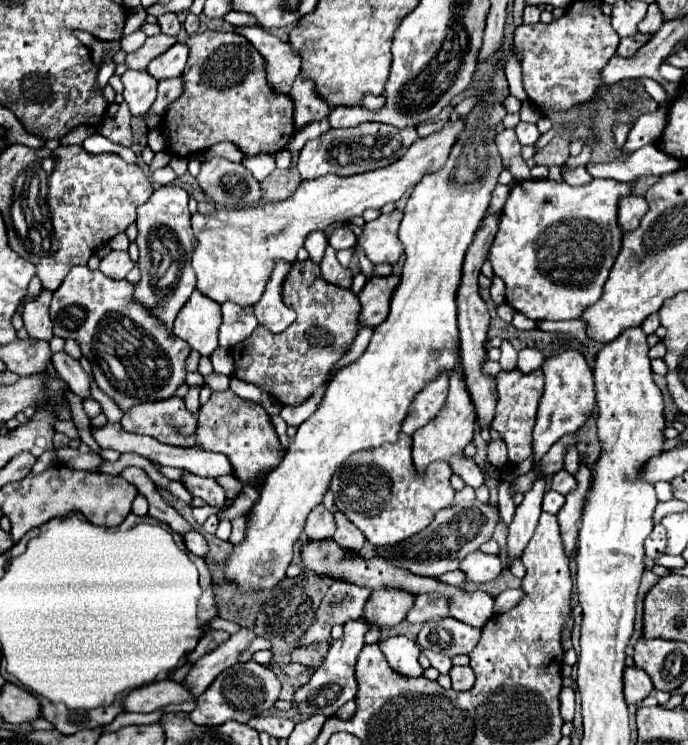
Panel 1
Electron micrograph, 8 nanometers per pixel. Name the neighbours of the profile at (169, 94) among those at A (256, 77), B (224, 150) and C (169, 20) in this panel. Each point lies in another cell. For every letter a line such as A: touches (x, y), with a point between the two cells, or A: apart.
A: touches (177, 98)
B: apart
C: apart

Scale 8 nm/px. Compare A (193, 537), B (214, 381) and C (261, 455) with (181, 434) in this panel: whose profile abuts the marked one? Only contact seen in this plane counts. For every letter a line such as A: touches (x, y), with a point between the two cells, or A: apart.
A: apart
B: apart
C: touches (195, 430)

